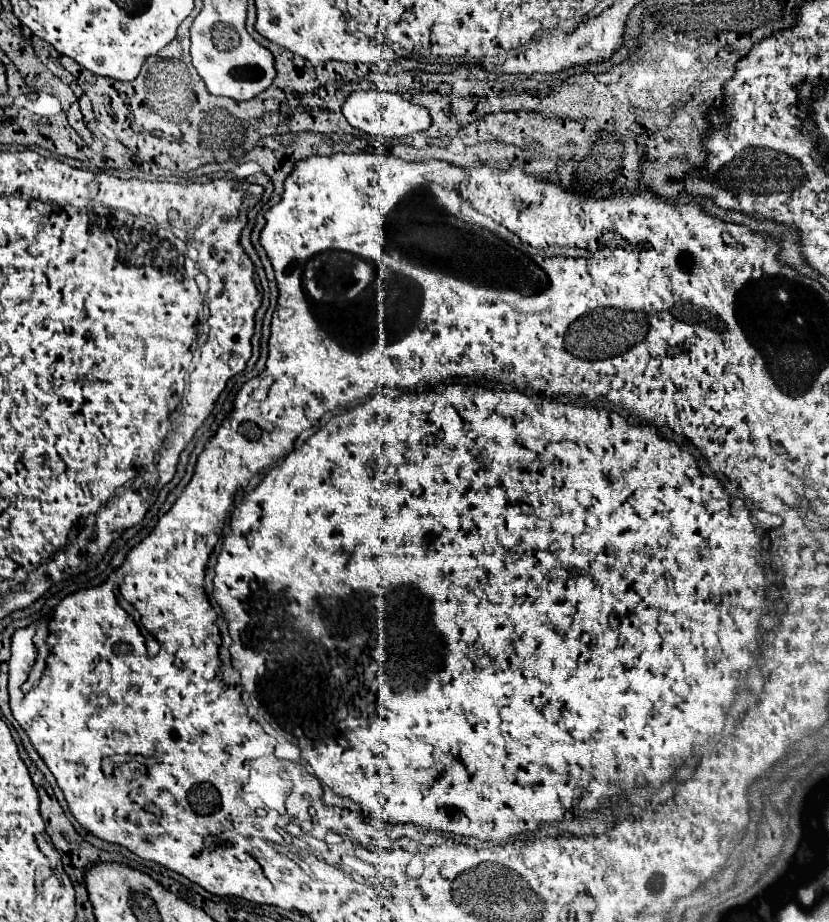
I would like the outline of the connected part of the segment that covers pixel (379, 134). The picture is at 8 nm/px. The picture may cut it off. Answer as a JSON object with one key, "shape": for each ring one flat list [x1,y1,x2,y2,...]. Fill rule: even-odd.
{"shape":[[354,91,344,103,344,117,356,129,376,138,400,138,416,131,426,131,432,123,428,109,406,101,404,97,388,91]]}

